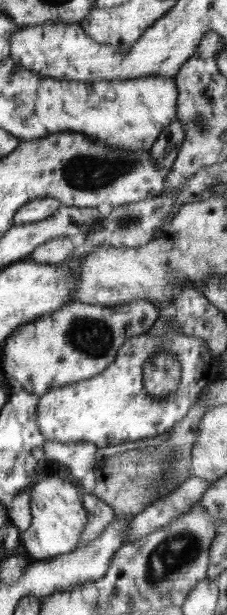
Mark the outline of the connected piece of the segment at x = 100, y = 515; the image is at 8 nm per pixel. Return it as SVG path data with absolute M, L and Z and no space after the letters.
M93 493L82 494L82 505L86 510L87 523L83 527L78 545L87 544L97 538L103 532L103 528L114 518L112 508L102 503L102 500Z

